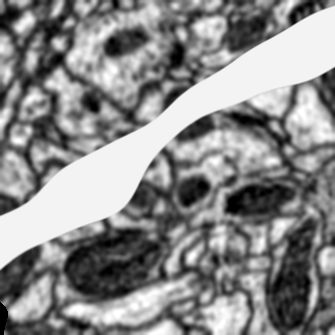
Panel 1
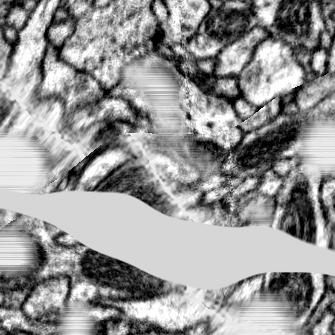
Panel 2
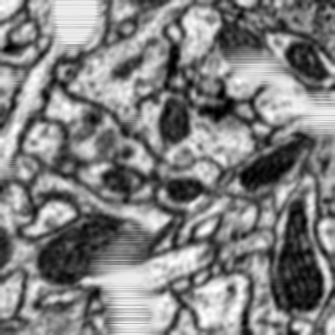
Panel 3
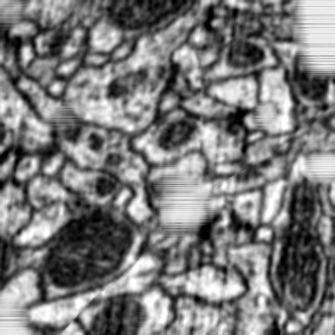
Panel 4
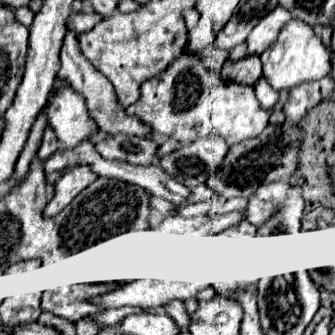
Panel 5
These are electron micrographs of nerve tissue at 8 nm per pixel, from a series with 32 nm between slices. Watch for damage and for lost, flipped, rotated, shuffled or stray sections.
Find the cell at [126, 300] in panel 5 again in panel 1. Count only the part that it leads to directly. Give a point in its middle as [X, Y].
[135, 308]

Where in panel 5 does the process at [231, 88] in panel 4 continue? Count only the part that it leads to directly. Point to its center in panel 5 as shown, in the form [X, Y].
[268, 29]

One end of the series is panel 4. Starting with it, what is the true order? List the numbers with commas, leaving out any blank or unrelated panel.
4, 1, 3, 2, 5

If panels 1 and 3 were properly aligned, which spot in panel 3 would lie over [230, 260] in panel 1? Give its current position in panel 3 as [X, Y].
[237, 238]

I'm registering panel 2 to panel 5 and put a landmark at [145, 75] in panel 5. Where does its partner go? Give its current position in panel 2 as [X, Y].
[122, 60]

